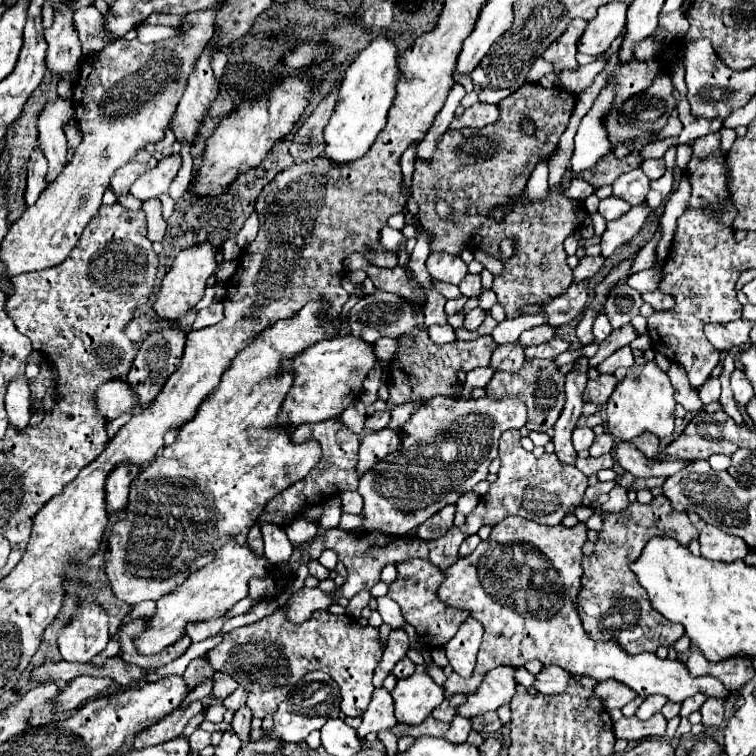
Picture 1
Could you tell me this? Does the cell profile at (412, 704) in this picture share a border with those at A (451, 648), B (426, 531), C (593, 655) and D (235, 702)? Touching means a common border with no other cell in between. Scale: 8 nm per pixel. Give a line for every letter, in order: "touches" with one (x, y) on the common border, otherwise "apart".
A: apart
B: apart
C: touches (441, 702)
D: apart

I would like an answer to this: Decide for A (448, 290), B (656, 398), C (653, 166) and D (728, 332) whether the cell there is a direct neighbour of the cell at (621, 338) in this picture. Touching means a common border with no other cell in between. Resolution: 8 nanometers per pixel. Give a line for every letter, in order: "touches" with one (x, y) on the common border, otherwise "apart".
A: apart
B: apart
C: apart
D: apart

